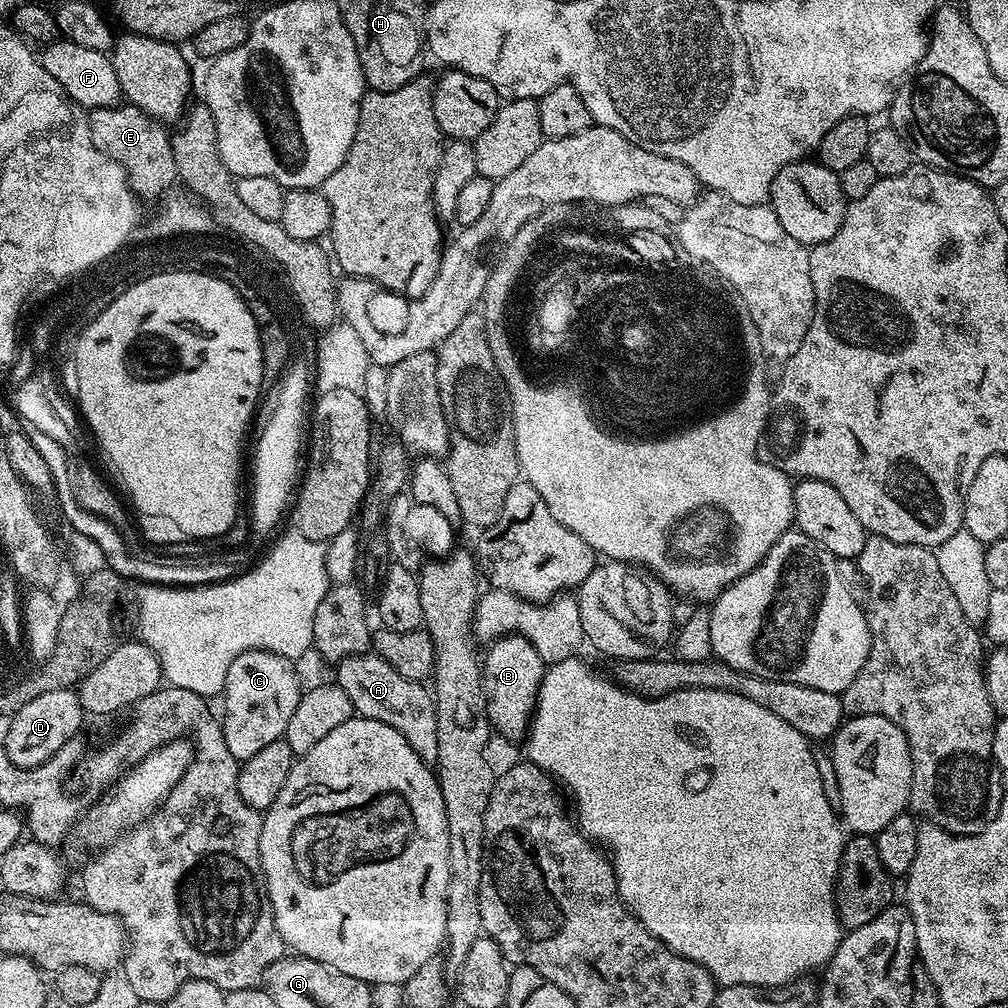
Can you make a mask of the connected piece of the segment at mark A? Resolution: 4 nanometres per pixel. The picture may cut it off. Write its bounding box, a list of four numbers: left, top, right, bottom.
[335,654,438,765]

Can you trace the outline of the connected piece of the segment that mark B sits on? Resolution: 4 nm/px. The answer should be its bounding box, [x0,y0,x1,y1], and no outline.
[482,634,546,741]

